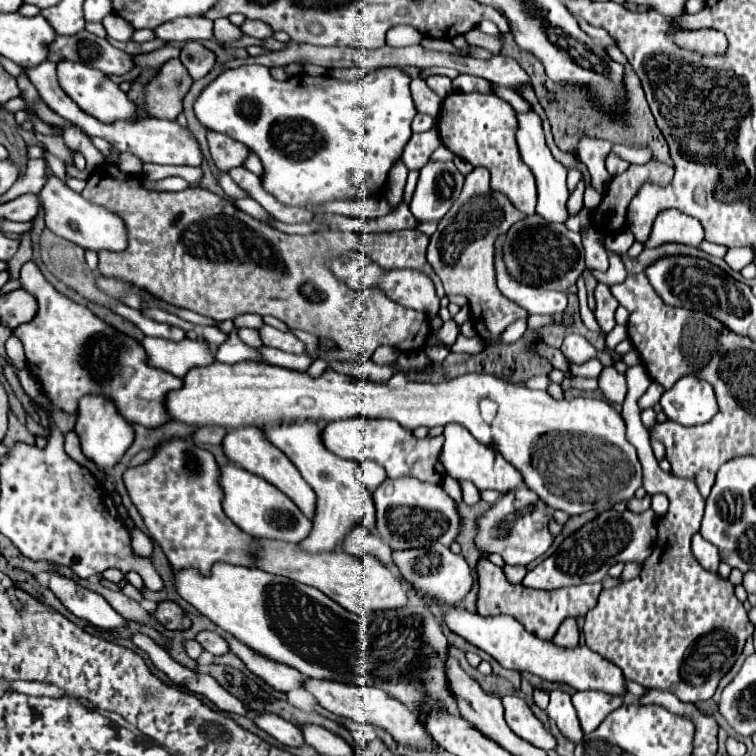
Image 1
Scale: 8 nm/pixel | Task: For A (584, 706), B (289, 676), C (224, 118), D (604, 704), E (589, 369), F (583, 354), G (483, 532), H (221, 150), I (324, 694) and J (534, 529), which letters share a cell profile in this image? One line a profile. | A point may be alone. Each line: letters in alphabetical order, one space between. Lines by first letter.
A D
B
C
E
F
G J
H
I

